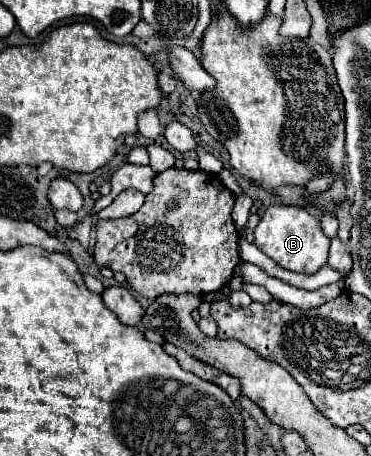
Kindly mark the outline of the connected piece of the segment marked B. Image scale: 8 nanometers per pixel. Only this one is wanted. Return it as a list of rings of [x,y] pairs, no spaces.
[[[297,205],[267,207],[255,229],[255,245],[281,267],[307,275],[317,273],[327,263],[329,251],[329,239],[321,231],[321,221],[313,217],[305,207]]]

